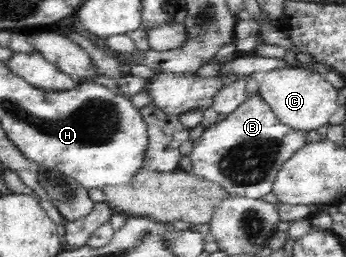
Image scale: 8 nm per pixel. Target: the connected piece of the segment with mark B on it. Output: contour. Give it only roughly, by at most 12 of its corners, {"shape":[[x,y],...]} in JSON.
{"shape":[[256,93],[204,130],[191,172],[262,199],[307,133]]}

